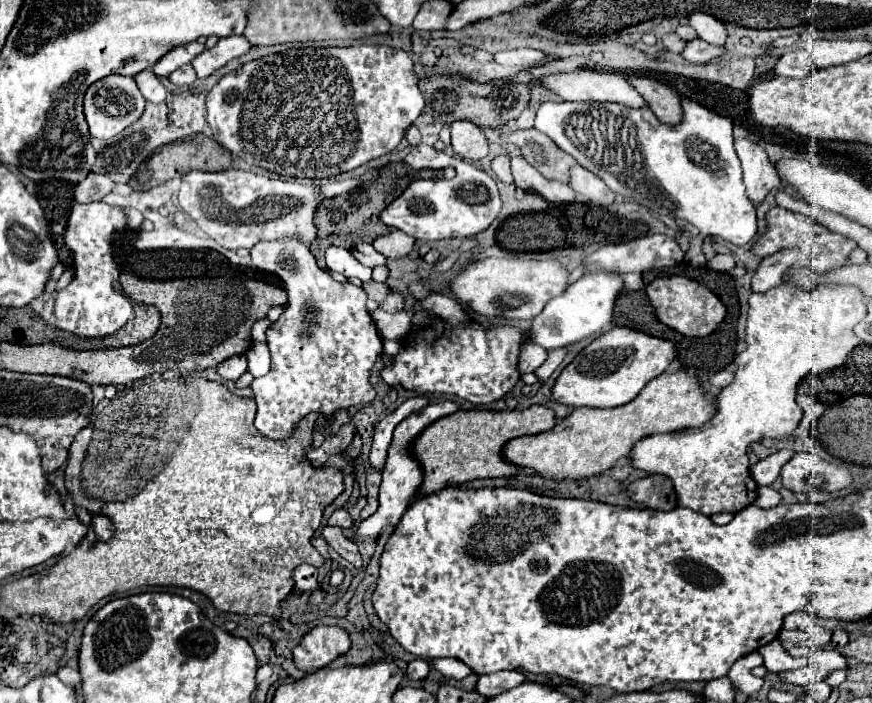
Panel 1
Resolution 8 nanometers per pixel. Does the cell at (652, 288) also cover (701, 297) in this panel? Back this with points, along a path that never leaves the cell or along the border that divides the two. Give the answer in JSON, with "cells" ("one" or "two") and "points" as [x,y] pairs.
{"cells":"one","points":[[666,283]]}

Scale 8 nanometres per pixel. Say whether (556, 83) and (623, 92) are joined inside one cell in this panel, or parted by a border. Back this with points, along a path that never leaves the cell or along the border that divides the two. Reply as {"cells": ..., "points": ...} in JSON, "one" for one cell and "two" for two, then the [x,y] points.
{"cells":"one","points":[[590,82]]}

